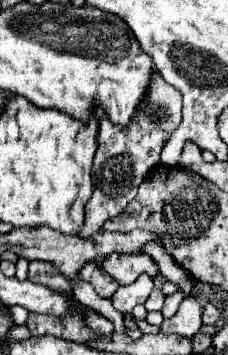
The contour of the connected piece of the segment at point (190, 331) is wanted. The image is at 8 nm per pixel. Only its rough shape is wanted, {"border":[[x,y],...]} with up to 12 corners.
{"border":[[186,297],[160,333],[194,337],[202,327],[202,307]]}

